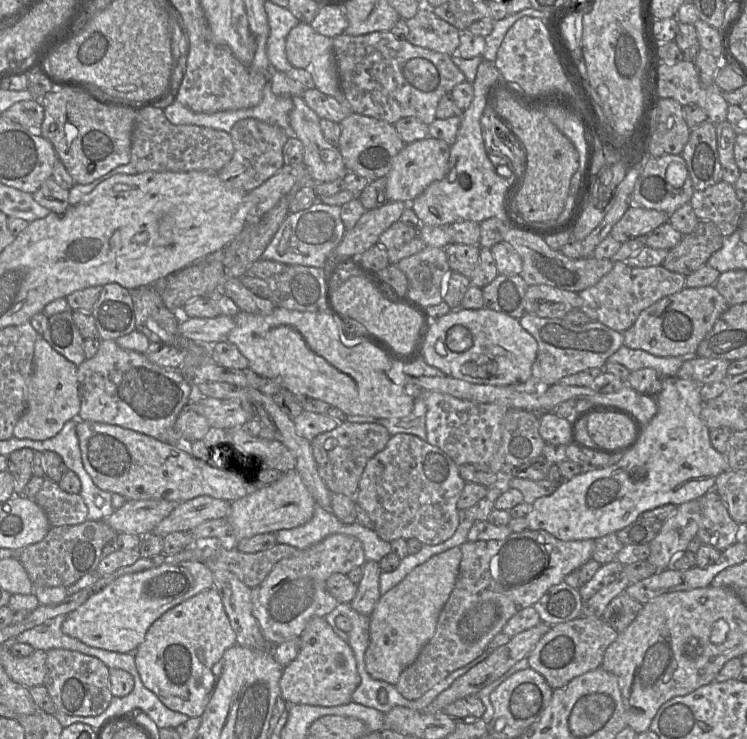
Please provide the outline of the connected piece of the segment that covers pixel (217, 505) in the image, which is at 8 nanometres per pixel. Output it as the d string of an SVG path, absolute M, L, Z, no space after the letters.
M207 495L180 502L151 533L164 537L173 532L192 532L207 520L227 517L230 512L230 503Z

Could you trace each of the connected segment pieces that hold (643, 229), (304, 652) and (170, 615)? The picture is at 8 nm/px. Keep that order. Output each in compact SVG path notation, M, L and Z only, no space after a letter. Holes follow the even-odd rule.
M633 204L613 226L609 235L624 243L641 235L649 235L654 229L668 222L669 215L662 211L646 209Z
M313 617L300 635L297 657L283 669L279 686L281 695L288 704L332 707L351 702L352 694L360 682L350 645L333 631L323 617ZM312 639L316 641L314 644L311 643Z
M210 588L169 609L153 622L134 653L135 664L144 686L168 709L196 718L201 717L212 696L223 653L235 644L236 635L221 598L214 588Z

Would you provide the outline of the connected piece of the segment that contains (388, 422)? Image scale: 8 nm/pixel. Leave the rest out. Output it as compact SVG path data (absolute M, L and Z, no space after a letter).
M423 389L422 395L417 398L414 398L414 407L409 415L403 418L375 418L372 416L361 416L361 415L346 415L346 420L348 422L354 423L377 423L384 426L391 436L398 433L412 434L419 437L421 440L426 440L426 412L427 407L423 398Z

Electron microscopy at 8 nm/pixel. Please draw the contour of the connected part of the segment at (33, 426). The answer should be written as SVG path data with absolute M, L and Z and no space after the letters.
M41 336L35 342L33 371L28 382L27 409L16 423L13 436L18 439L43 441L57 435L64 424L78 418L77 366L55 351Z

